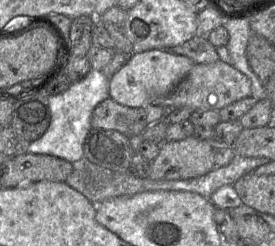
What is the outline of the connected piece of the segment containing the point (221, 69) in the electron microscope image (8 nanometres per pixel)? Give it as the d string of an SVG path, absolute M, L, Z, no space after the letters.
M218 60L216 62L213 63L207 63L207 64L195 64L195 66L191 69L191 71L187 74L187 76L176 86L176 88L170 93L168 94L166 97L164 97L163 99L161 99L159 102L156 102L154 104L159 104L161 105L163 108L169 108L169 107L189 107L191 108L193 111L195 110L221 110L224 107L229 106L232 103L235 103L243 98L247 98L251 96L251 81L250 79L244 75L243 73L241 73L239 70L237 70L233 65L227 64L221 60Z

